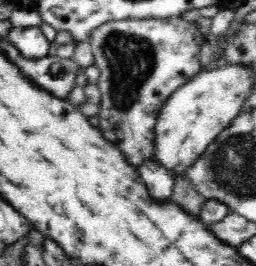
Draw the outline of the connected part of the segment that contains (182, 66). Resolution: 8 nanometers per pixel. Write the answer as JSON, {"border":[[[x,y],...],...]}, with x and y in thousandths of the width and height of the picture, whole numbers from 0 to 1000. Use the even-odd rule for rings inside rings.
{"border":[[[699,60],[645,75],[492,75],[480,83],[418,83],[355,124],[348,158],[367,203],[371,248],[391,267],[383,301],[395,346],[391,387],[367,417],[383,429],[383,485],[406,515],[434,530],[480,575],[520,635],[566,617],[598,590],[598,526],[605,526],[605,451],[652,372],[715,316],[746,308],[758,286],[793,259],[781,233],[781,180],[805,139],[762,86],[730,83]]]}

